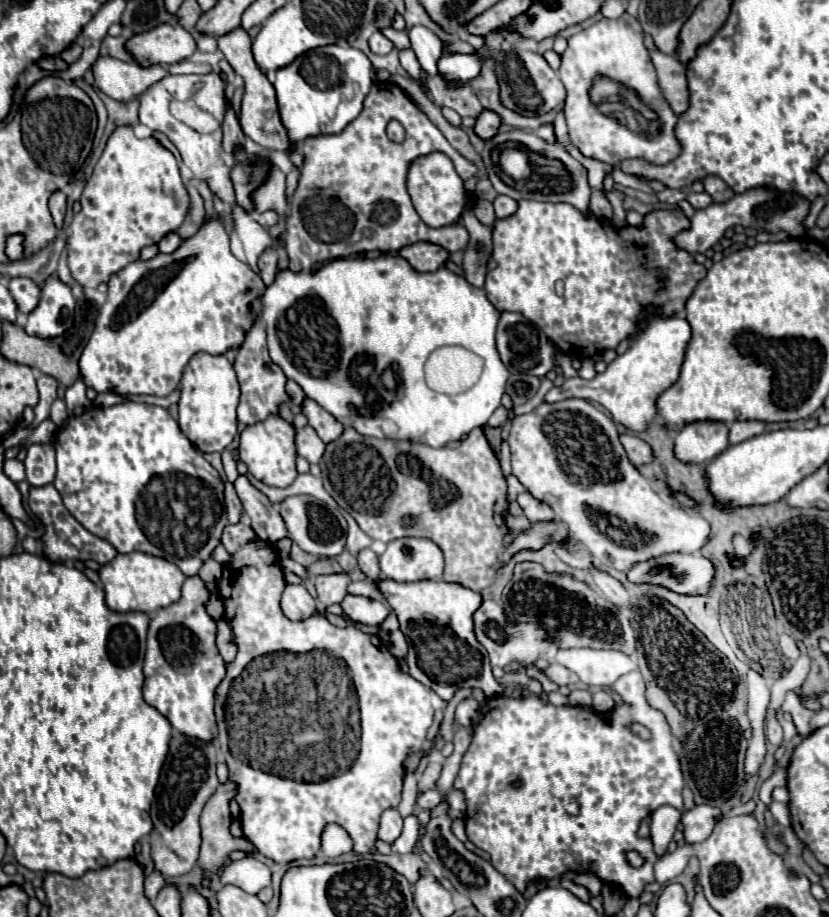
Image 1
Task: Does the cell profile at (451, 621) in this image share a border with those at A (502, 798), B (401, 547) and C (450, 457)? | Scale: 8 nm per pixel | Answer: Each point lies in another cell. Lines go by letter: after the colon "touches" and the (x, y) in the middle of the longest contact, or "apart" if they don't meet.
A: touches (494, 695)
B: touches (410, 581)
C: touches (460, 584)

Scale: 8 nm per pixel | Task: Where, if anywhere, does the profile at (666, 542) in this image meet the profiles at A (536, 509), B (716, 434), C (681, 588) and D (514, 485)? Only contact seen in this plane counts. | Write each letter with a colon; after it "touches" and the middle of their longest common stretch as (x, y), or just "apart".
A: touches (541, 501)
B: apart
C: touches (663, 554)
D: touches (518, 480)

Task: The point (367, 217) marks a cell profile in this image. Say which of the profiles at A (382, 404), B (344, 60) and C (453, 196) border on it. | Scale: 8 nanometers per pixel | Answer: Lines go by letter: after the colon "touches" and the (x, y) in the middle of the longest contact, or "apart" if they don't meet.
A: touches (321, 265)
B: touches (347, 123)
C: touches (409, 193)

